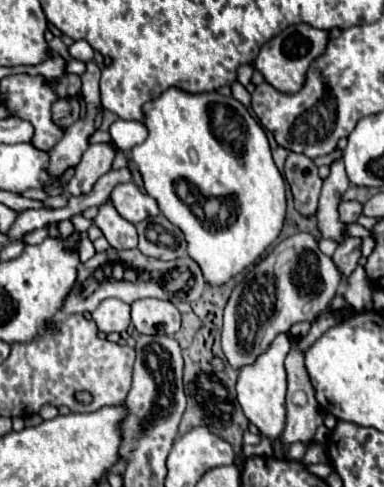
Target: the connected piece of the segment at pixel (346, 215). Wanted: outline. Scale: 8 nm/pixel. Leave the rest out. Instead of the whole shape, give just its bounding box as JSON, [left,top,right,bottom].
[339,201,361,223]

